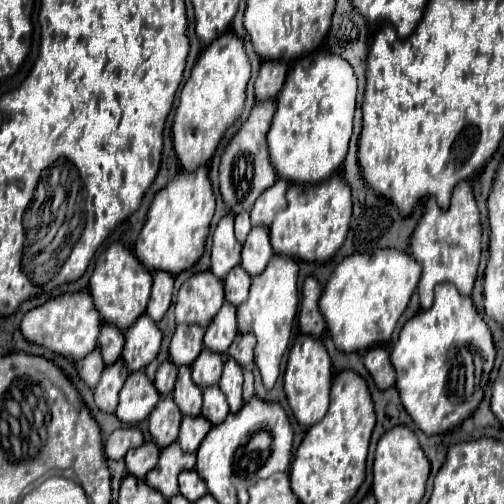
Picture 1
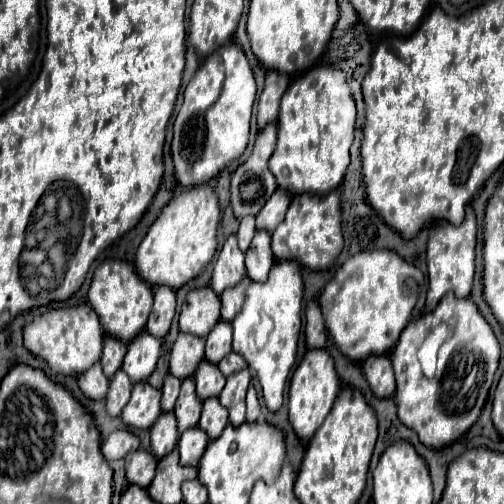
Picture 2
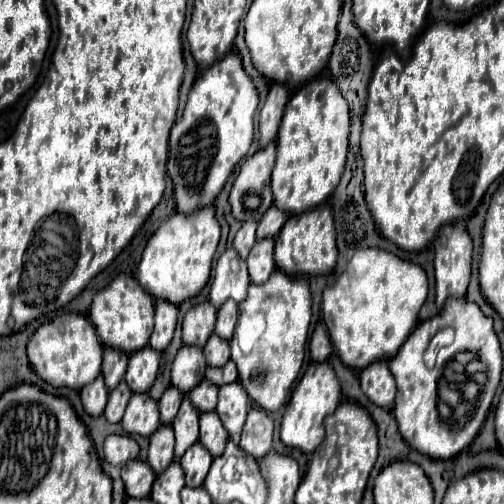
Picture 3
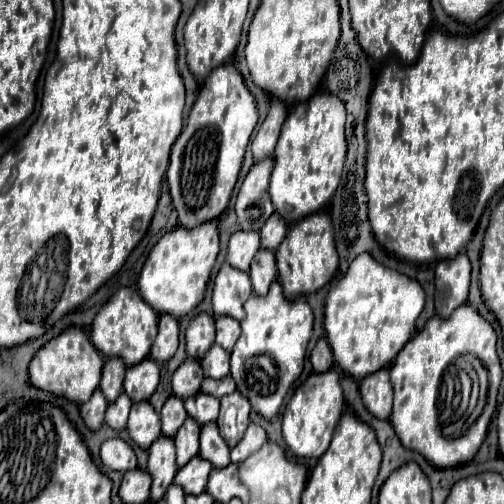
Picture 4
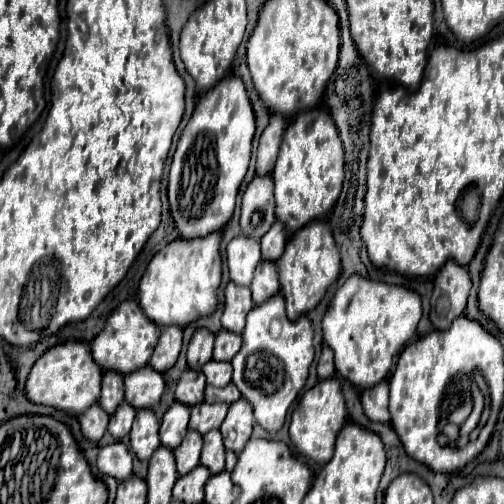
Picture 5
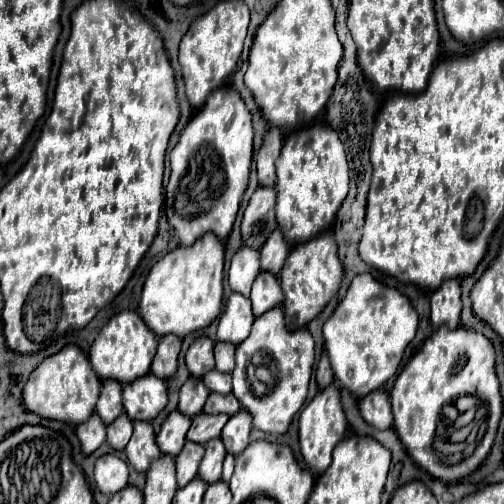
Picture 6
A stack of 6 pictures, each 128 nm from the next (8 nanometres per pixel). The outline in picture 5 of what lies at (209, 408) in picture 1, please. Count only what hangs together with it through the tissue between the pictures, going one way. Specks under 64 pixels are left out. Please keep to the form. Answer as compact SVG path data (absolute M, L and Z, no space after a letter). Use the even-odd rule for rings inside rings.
M212 430L212 432L204 434L204 446L202 446L200 464L204 464L212 474L224 470L224 464L226 464L226 448L222 444L220 430Z

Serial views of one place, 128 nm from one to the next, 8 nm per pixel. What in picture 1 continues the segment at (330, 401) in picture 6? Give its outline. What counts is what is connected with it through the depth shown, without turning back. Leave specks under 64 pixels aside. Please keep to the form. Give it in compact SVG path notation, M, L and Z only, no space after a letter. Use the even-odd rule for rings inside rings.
M300 334L294 340L294 346L288 354L288 364L284 372L284 392L288 396L288 404L300 422L300 426L308 428L324 418L328 410L328 390L332 382L332 362L320 338L312 338L310 334Z

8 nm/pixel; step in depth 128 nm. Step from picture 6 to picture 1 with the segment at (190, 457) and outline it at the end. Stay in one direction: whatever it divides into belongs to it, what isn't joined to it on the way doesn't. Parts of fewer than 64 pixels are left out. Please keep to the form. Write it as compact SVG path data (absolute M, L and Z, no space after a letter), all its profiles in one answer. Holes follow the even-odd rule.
M178 366L178 376L176 376L176 386L174 386L172 396L184 416L198 416L200 414L202 388L194 384L190 366Z

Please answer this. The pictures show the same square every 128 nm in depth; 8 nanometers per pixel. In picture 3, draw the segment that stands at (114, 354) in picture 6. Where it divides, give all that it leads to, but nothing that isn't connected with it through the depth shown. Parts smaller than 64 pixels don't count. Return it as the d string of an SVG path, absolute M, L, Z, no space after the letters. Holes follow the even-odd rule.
M118 274L106 288L102 288L90 308L90 320L98 330L104 346L120 348L124 352L134 352L140 344L148 344L154 328L154 298L140 288L138 280L126 274Z

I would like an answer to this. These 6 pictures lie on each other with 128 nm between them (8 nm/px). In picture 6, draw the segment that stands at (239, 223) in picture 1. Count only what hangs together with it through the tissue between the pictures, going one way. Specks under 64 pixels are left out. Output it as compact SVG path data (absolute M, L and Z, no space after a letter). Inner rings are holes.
M240 246L240 250L234 254L230 270L228 270L230 288L234 292L248 296L256 274L260 274L260 250Z

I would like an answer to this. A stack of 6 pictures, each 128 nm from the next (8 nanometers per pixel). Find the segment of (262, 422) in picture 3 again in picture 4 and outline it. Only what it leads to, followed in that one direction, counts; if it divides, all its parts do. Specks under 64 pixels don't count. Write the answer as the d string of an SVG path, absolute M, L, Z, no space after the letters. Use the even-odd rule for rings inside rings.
M252 422L252 424L246 428L244 438L230 450L232 462L244 462L250 454L254 454L256 450L260 450L266 442L268 442L266 430L264 430L260 424L254 424L254 422Z

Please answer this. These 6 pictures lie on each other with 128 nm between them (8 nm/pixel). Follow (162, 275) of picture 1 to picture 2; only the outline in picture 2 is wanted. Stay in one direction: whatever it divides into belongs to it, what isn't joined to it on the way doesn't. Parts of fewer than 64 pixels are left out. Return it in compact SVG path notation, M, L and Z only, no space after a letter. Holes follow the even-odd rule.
M160 284L154 288L154 306L148 318L148 332L156 338L164 338L168 334L168 328L172 324L176 312L176 294L166 284Z

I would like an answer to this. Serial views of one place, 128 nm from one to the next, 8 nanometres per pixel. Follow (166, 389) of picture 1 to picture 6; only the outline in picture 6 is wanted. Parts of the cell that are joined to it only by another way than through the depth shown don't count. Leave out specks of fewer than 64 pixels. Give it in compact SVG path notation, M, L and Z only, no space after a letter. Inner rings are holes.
M174 410L174 412L168 414L168 418L164 420L164 424L162 424L162 428L160 428L158 436L156 436L156 444L160 446L160 450L164 454L176 456L180 452L180 448L186 442L188 424L190 424L190 418L184 416L182 412Z

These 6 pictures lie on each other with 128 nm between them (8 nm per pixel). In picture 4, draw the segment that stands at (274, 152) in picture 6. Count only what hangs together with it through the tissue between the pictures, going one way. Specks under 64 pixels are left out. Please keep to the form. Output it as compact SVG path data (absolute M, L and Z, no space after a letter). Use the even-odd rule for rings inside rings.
M274 98L264 124L258 128L258 132L256 132L254 140L252 140L254 160L262 160L262 158L268 158L268 156L274 154L274 146L278 142L280 128L284 124L286 114L288 114L286 104L282 100L278 100L278 98Z

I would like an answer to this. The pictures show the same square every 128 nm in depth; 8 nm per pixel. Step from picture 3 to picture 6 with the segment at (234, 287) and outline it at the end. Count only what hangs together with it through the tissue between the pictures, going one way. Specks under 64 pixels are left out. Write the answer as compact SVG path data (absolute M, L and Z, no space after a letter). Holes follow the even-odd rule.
M232 292L224 306L224 312L220 316L218 340L240 344L250 332L252 320L254 320L254 314L252 314L250 298Z

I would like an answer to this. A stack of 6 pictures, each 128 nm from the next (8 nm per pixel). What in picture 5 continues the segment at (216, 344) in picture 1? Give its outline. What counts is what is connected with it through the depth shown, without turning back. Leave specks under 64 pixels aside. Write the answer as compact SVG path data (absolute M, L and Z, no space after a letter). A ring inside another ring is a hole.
M210 360L202 368L206 376L206 384L210 386L226 386L232 380L232 364L230 362L220 362L220 360Z

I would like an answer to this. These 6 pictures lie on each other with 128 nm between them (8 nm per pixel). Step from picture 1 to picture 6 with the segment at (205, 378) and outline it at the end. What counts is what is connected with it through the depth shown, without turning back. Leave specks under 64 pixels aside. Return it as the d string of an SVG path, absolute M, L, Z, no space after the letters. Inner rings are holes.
M206 412L196 414L192 418L192 426L188 430L188 440L206 444L208 440L218 438L224 424L228 422L228 418L230 416L226 416L226 414L206 414Z

